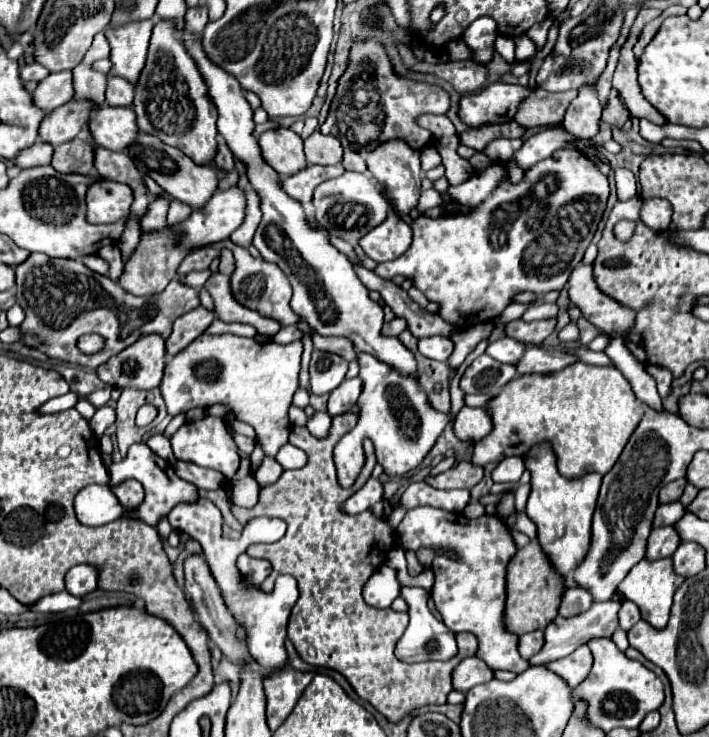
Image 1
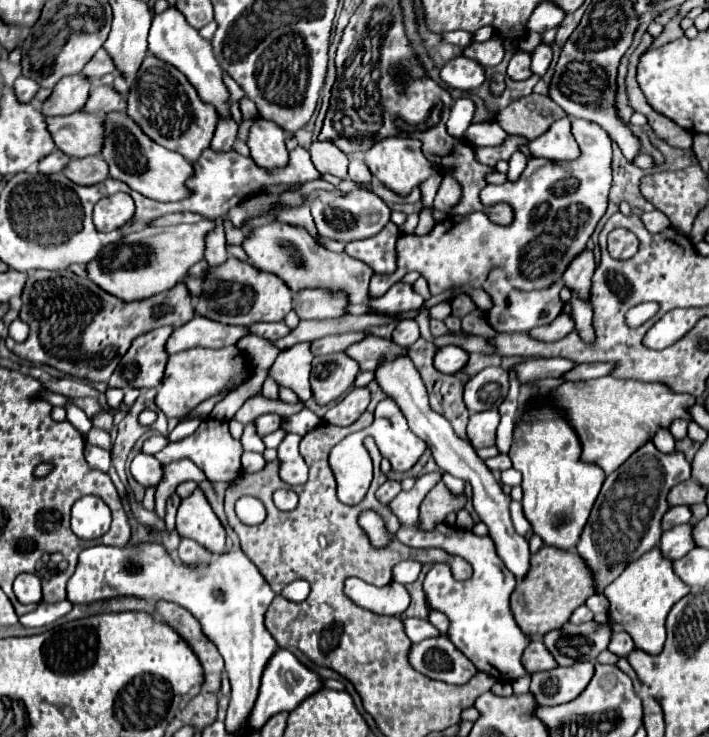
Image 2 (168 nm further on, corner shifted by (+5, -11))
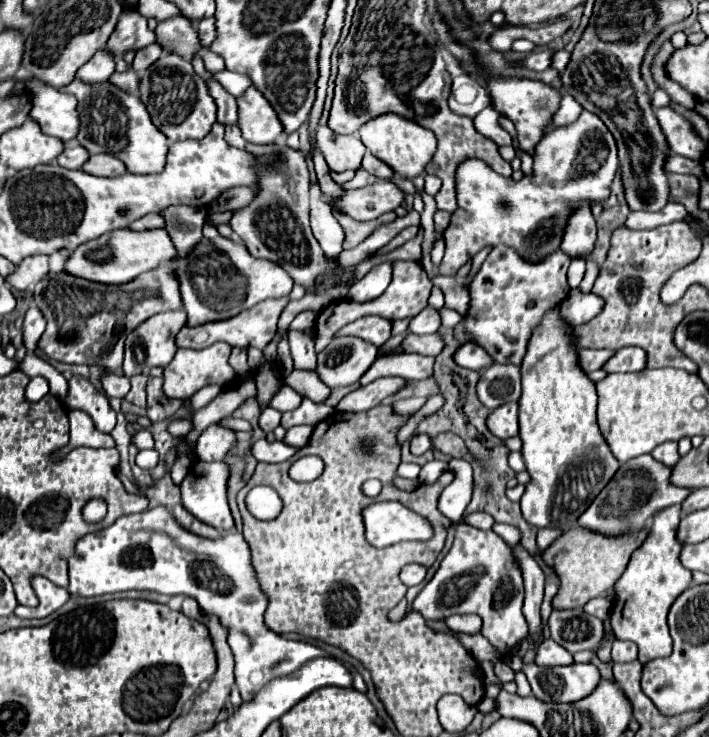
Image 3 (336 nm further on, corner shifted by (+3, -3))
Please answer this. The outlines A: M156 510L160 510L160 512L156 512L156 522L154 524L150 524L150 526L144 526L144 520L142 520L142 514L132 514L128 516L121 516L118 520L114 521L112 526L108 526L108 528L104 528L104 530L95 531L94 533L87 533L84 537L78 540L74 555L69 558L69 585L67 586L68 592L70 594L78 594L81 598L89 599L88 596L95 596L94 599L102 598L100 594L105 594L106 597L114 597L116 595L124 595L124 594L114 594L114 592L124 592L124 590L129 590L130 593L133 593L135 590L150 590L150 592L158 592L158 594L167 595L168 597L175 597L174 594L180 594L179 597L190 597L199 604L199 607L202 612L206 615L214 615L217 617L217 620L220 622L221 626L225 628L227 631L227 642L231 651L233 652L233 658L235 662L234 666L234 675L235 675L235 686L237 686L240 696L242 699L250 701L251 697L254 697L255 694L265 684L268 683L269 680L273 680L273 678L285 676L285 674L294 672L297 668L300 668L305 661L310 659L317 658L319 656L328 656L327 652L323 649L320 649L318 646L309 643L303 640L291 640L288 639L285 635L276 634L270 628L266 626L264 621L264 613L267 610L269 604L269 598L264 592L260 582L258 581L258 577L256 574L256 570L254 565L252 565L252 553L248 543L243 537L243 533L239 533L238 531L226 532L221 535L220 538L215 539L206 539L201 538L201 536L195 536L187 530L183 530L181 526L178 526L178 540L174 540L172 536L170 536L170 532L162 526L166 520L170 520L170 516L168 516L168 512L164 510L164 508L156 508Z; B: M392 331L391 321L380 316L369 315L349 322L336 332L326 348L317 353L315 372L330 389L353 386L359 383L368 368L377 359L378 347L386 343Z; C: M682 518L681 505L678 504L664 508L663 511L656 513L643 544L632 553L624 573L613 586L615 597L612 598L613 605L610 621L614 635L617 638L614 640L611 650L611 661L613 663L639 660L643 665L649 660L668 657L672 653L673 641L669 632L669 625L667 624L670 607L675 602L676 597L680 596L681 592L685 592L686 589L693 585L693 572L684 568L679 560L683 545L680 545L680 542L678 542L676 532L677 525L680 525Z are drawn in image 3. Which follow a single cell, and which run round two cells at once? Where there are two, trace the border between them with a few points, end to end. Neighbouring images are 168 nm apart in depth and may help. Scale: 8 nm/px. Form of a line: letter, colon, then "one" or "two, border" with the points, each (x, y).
A: one
B: two, border (335, 337), (354, 336), (373, 343), (377, 347)
C: two, border (617, 639), (632, 641), (637, 647), (637, 659)

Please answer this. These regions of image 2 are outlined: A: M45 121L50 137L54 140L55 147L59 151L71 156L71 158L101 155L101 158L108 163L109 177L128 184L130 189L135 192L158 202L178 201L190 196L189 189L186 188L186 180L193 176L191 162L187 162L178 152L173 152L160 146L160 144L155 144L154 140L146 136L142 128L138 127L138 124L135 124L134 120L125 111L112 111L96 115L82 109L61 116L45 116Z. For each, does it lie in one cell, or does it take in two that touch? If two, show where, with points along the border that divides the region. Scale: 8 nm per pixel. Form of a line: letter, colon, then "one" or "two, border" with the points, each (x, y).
A: two, border (100, 114), (104, 129), (101, 154)

